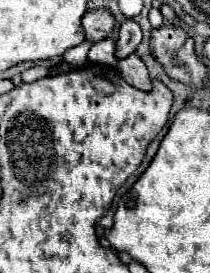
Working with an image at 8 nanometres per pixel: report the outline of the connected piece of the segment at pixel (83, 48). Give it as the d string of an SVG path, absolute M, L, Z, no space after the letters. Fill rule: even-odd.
M84 40L84 42L78 44L74 50L66 52L66 54L64 54L64 60L66 60L68 64L72 64L72 66L82 66L82 64L86 64L86 54L88 54L90 46L92 46L92 42Z

